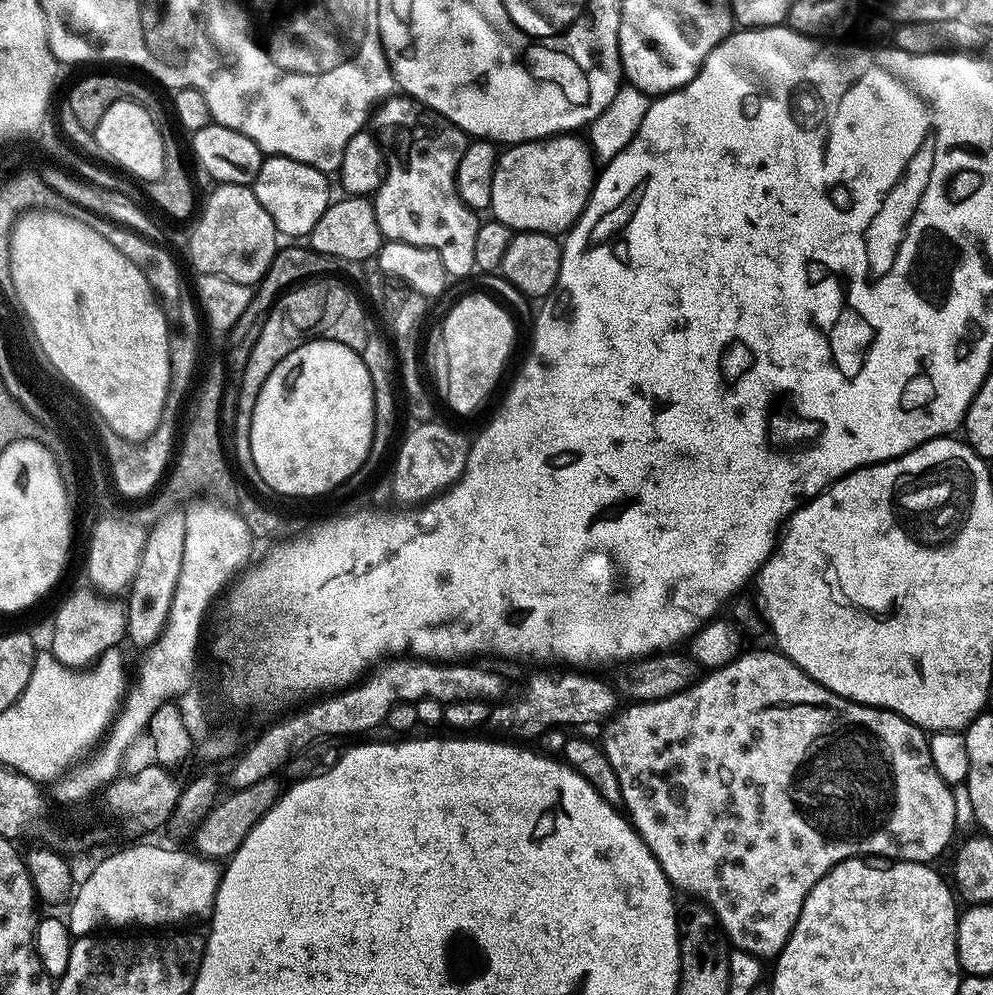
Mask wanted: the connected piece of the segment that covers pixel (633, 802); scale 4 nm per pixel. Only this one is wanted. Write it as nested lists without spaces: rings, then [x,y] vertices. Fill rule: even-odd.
[[[771,650],[772,652],[748,652],[745,651],[734,662],[730,662],[721,668],[713,668],[707,674],[701,675],[695,684],[691,684],[686,690],[682,690],[678,694],[674,694],[670,698],[662,698],[661,700],[649,700],[647,702],[632,702],[627,706],[621,707],[603,725],[604,740],[602,739],[602,747],[606,758],[610,758],[610,766],[614,766],[614,774],[618,774],[618,786],[622,786],[622,798],[624,799],[623,807],[626,809],[626,815],[632,822],[633,828],[637,834],[646,842],[646,846],[654,854],[654,858],[658,858],[658,866],[662,866],[662,870],[666,874],[668,881],[672,883],[673,889],[689,892],[689,897],[695,898],[697,901],[703,902],[714,910],[714,914],[718,918],[720,927],[724,930],[724,935],[733,949],[741,952],[749,952],[761,958],[775,958],[780,955],[781,950],[786,946],[786,942],[790,938],[790,934],[794,930],[794,926],[798,922],[798,918],[802,914],[802,906],[806,902],[806,898],[810,894],[810,890],[814,890],[814,886],[826,873],[834,866],[838,866],[844,860],[855,860],[857,858],[883,858],[888,862],[905,860],[906,862],[914,862],[915,864],[926,864],[936,862],[936,859],[943,854],[948,848],[948,843],[952,840],[952,835],[958,832],[958,825],[955,820],[955,804],[952,797],[952,789],[946,781],[938,774],[938,770],[934,770],[934,758],[930,758],[930,746],[928,745],[928,736],[924,729],[919,728],[917,724],[911,724],[906,718],[902,718],[898,714],[888,712],[884,708],[871,708],[865,704],[859,704],[853,700],[842,698],[838,694],[834,694],[830,690],[826,690],[826,686],[822,686],[818,682],[814,682],[814,678],[810,678],[802,669],[794,662],[790,662],[790,658],[786,658],[784,653],[779,650]]]

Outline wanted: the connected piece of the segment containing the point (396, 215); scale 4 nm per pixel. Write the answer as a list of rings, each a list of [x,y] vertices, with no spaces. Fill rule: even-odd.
[[[393,94],[379,105],[378,111],[371,117],[371,127],[380,128],[379,139],[386,149],[386,160],[390,167],[385,171],[384,181],[374,193],[376,217],[385,240],[410,242],[414,246],[426,246],[438,250],[442,266],[446,266],[449,277],[473,275],[474,242],[478,235],[481,217],[473,209],[467,208],[456,193],[456,171],[462,154],[468,149],[470,140],[460,128],[445,120],[442,116],[425,108],[410,96]]]

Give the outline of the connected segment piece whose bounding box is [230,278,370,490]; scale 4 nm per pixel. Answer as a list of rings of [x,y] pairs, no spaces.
[[[313,278],[281,292],[268,312],[266,322],[262,326],[262,334],[258,334],[258,342],[254,342],[254,350],[250,350],[246,370],[242,370],[234,434],[230,441],[232,452],[236,455],[236,464],[240,467],[241,474],[248,479],[249,489],[264,488],[262,474],[258,474],[258,466],[254,466],[254,454],[250,454],[250,422],[258,394],[266,378],[270,378],[274,366],[282,362],[286,354],[298,350],[298,346],[309,344],[314,339],[342,342],[342,346],[350,346],[357,350],[369,347],[368,320],[364,317],[364,308],[360,305],[359,298],[346,285],[339,284],[336,280],[339,279]]]

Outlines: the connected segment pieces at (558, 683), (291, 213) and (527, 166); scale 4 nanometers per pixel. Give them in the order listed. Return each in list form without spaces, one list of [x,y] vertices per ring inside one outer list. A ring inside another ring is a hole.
[[[564,670],[568,672],[536,672],[528,680],[524,693],[516,701],[505,699],[493,707],[489,716],[489,725],[497,726],[500,730],[512,730],[513,736],[518,740],[526,738],[537,739],[552,727],[570,727],[580,724],[601,723],[617,711],[617,693],[607,679],[599,680],[596,676],[583,676],[580,670]]]
[[[265,155],[262,166],[250,187],[262,202],[266,214],[274,218],[274,226],[281,237],[300,236],[306,238],[314,230],[318,218],[326,214],[328,205],[334,199],[332,188],[328,185],[329,177],[319,172],[314,166],[306,166],[306,162],[298,162],[285,156]]]
[[[576,134],[513,144],[499,153],[492,170],[491,215],[517,232],[544,232],[559,237],[584,213],[594,183],[591,148]]]

